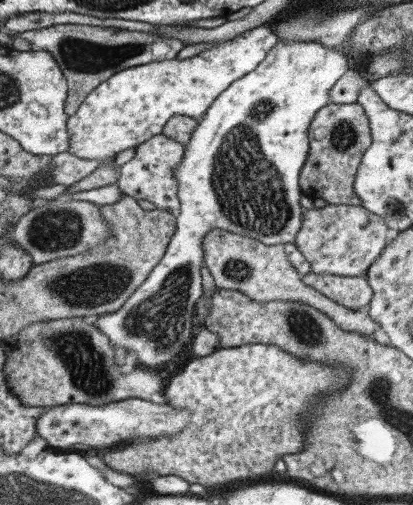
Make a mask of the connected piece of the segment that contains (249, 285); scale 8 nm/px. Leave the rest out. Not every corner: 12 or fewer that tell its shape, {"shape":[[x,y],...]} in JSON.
{"shape":[[213,229],[203,265],[215,288],[298,301],[373,339],[365,313],[332,302],[271,247]]}

